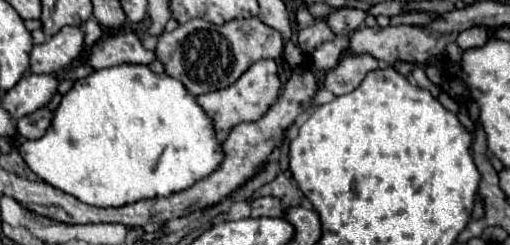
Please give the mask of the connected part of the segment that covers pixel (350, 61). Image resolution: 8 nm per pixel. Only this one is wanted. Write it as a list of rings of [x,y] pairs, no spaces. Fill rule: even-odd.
[[[348,54],[346,58],[340,60],[340,64],[336,68],[332,68],[326,74],[326,80],[322,86],[326,90],[334,92],[336,96],[348,94],[358,88],[358,84],[366,78],[368,72],[378,70],[378,68],[380,68],[378,60],[372,58],[370,54],[360,54],[360,56]]]

